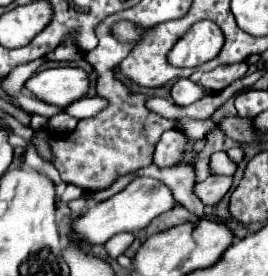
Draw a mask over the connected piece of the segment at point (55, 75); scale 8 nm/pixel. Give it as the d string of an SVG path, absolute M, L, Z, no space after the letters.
M55 67L55 69L45 69L37 75L33 75L25 87L37 95L39 99L67 107L75 103L77 99L85 97L89 91L91 79L85 69L81 67Z

